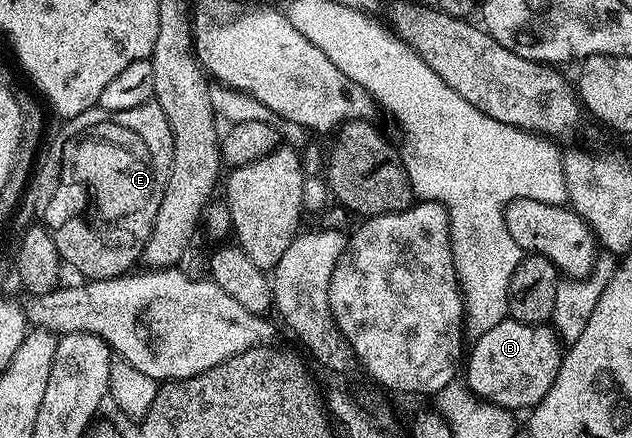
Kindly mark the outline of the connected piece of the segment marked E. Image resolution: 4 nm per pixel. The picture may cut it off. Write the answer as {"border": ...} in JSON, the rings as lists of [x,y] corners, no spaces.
{"border":[[[154,99],[141,107],[118,113],[123,145],[115,145],[114,116],[104,116],[104,121],[95,121],[92,125],[91,119],[91,113],[82,113],[62,122],[63,130],[52,139],[51,150],[42,154],[41,164],[33,177],[33,189],[35,185],[38,220],[51,234],[60,258],[66,264],[68,261],[77,272],[84,273],[84,278],[100,281],[124,276],[136,268],[135,260],[138,262],[142,258],[143,248],[147,246],[157,219],[157,207],[161,207],[161,199],[165,195],[173,163],[174,141],[169,119]]]}

